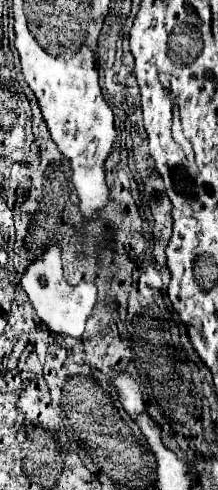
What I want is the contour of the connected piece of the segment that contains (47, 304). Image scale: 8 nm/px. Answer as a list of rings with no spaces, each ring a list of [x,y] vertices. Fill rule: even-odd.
[[[52,279],[50,281],[20,281],[22,289],[30,297],[30,303],[34,305],[40,319],[48,325],[54,333],[66,333],[70,337],[82,337],[84,321],[92,313],[92,307],[96,303],[96,285],[94,283],[80,283],[74,287],[68,287],[64,295],[52,295]]]

